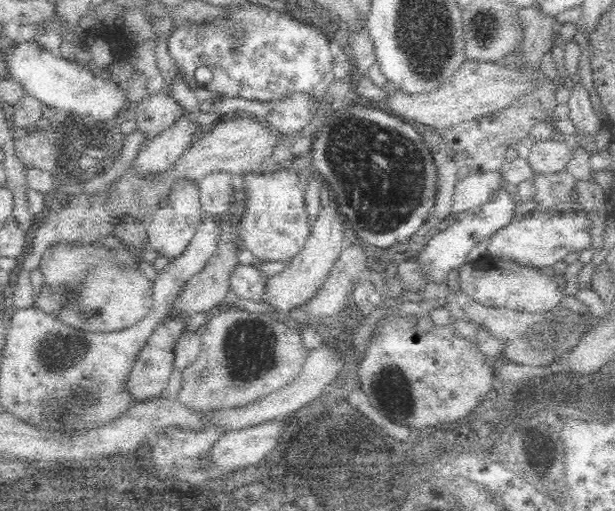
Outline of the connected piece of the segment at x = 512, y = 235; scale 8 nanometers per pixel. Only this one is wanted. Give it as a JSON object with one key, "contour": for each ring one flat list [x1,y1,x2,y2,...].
{"contour":[[537,208,514,218,492,233,485,241,486,255,522,266,551,269,554,263,563,261,573,250,582,251,584,247,591,245,590,223,590,218,581,208,559,211]]}

